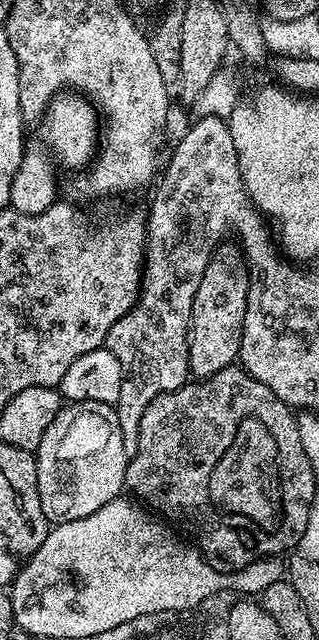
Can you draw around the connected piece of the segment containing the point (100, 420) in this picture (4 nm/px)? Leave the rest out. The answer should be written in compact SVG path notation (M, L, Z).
M70 402L63 405L62 411L52 420L52 424L48 424L40 440L36 461L40 508L44 508L44 516L51 524L81 520L84 516L92 516L96 508L104 508L104 504L123 493L126 485L128 442L122 436L115 407L108 402Z

